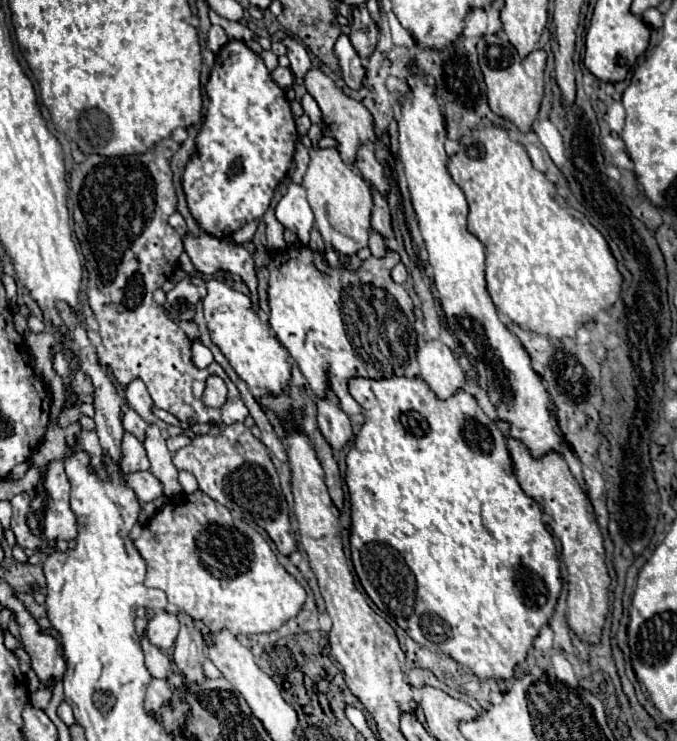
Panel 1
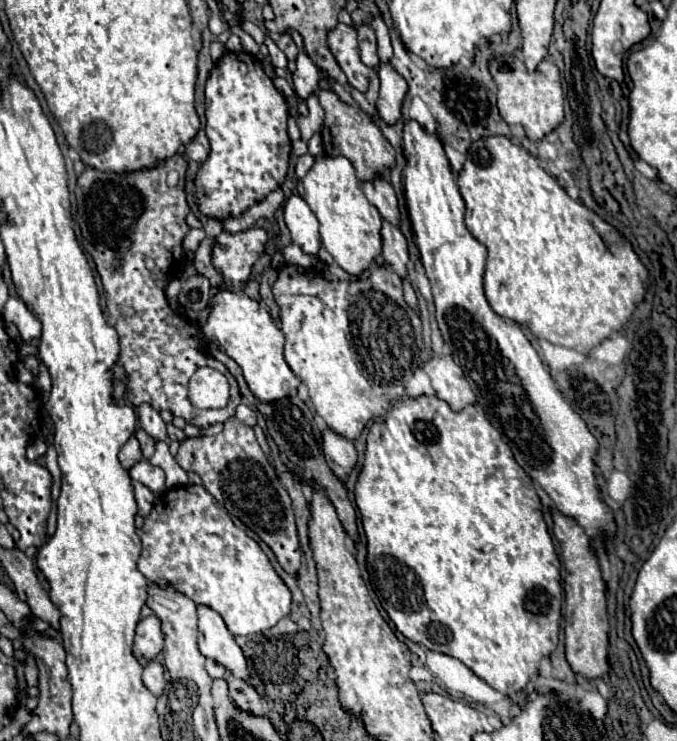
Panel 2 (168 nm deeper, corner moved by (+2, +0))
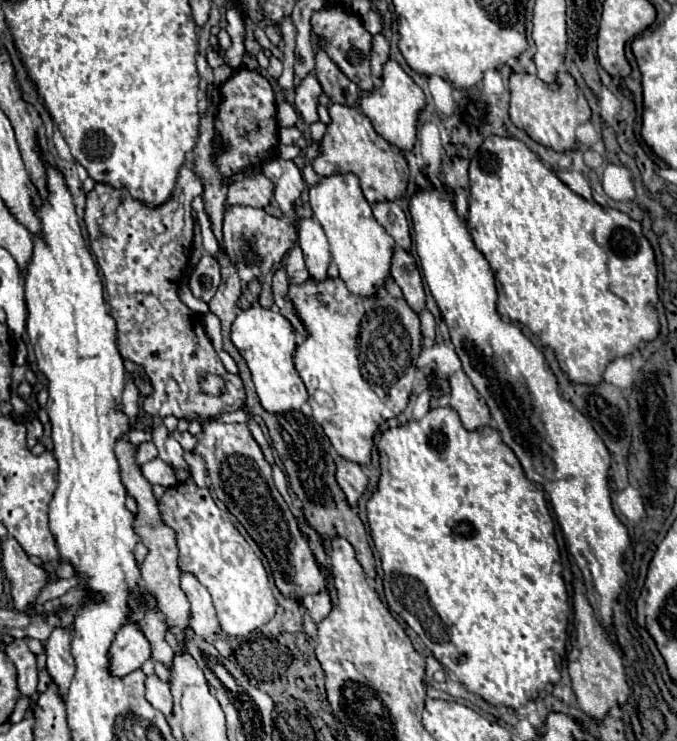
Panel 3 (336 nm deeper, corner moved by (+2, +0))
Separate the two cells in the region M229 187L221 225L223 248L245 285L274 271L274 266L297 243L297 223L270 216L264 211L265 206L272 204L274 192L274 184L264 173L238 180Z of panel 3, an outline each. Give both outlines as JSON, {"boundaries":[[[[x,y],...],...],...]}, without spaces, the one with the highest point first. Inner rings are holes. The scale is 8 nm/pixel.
{"boundaries":[[[[264,173],[238,180],[229,187],[226,200],[227,205],[264,208],[273,202],[274,184]]],[[[226,205],[221,225],[223,235],[223,248],[227,258],[230,259],[232,267],[236,269],[237,276],[243,285],[252,282],[254,279],[263,279],[267,274],[274,271],[274,266],[280,263],[284,255],[297,243],[297,223],[276,216],[270,216],[263,208],[253,208],[243,205]]]]}

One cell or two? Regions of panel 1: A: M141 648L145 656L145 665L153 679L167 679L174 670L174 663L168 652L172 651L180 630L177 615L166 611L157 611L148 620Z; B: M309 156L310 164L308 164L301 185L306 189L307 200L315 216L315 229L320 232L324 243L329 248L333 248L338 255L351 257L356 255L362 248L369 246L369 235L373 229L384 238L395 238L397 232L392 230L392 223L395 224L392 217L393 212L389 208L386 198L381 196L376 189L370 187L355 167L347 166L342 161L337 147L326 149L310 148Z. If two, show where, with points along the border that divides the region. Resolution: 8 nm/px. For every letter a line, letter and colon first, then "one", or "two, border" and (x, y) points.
A: two, border (144, 637), (153, 645), (167, 652)
B: two, border (372, 188), (371, 197), (373, 205), (370, 212), (370, 224), (373, 228)

